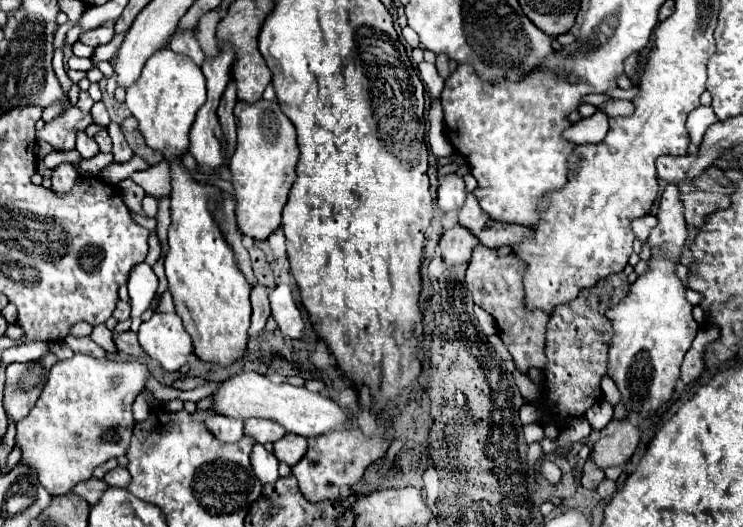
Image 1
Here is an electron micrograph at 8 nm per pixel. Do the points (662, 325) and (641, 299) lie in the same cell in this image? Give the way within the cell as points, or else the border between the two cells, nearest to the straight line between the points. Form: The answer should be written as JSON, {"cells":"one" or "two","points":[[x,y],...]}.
{"cells":"one","points":[[652,312]]}

